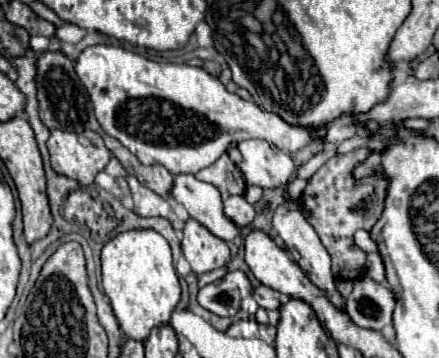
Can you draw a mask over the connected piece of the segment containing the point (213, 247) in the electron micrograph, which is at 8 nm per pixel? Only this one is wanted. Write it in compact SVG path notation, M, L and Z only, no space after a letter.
M188 218L184 226L182 252L196 274L212 272L230 262L228 244L204 230L204 226L192 218Z

